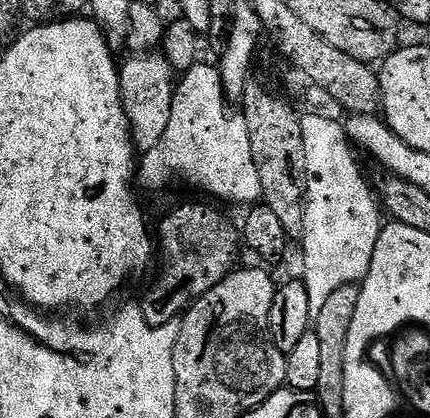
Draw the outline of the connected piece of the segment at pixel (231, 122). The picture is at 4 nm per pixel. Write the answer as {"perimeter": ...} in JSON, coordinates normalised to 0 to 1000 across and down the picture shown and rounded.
{"perimeter":[[[458,148],[447,165],[426,175],[402,218],[395,294],[386,301],[384,321],[367,349],[328,366],[319,385],[319,447],[328,457],[335,452],[363,459],[409,431],[423,431],[437,445],[530,483],[586,488],[602,481],[612,459],[588,361],[581,359],[579,311],[565,275],[558,268],[535,275],[530,256],[535,254],[516,206],[512,165],[500,151]]]}

